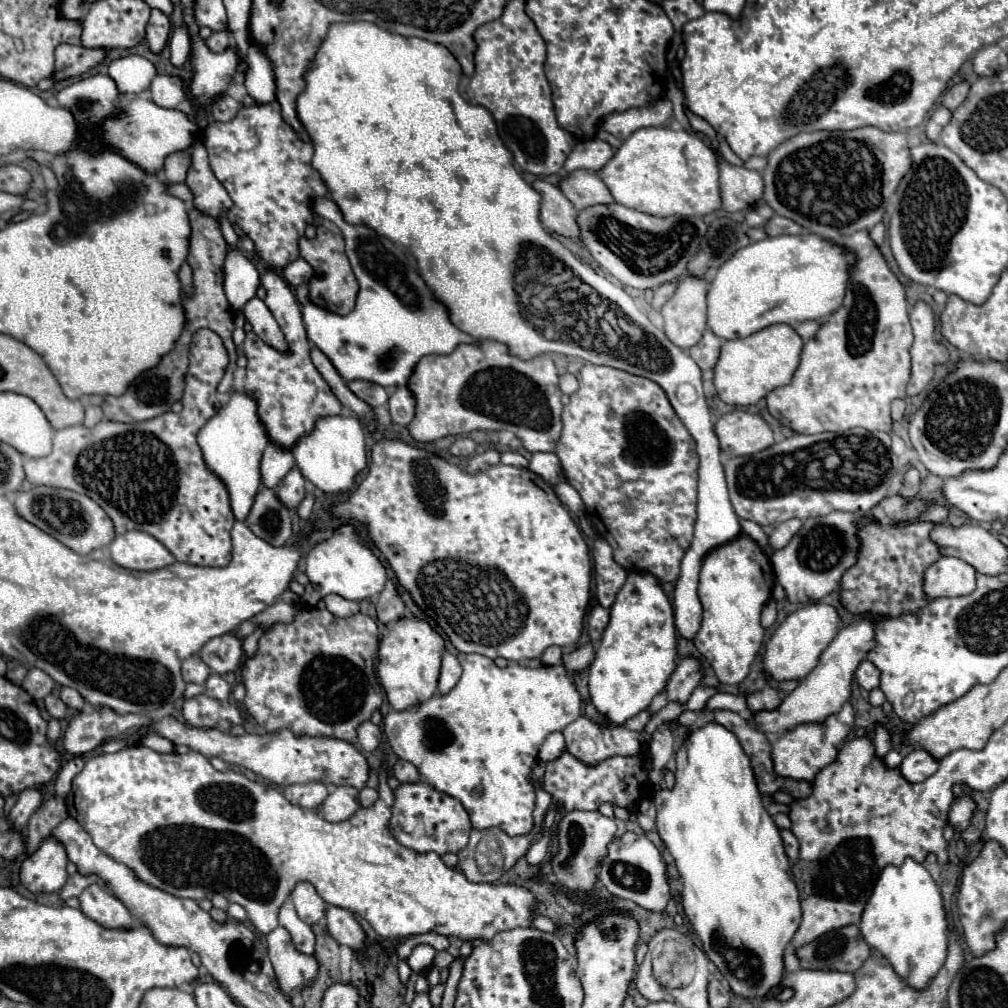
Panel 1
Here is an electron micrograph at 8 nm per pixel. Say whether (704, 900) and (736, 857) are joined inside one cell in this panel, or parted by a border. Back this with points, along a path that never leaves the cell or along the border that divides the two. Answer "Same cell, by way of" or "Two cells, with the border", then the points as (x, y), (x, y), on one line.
Same cell, by way of (723, 879)

